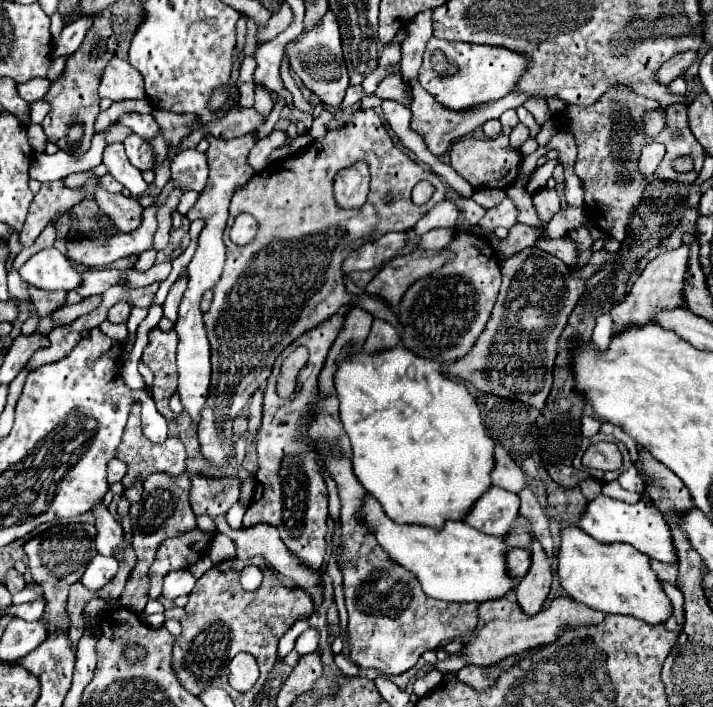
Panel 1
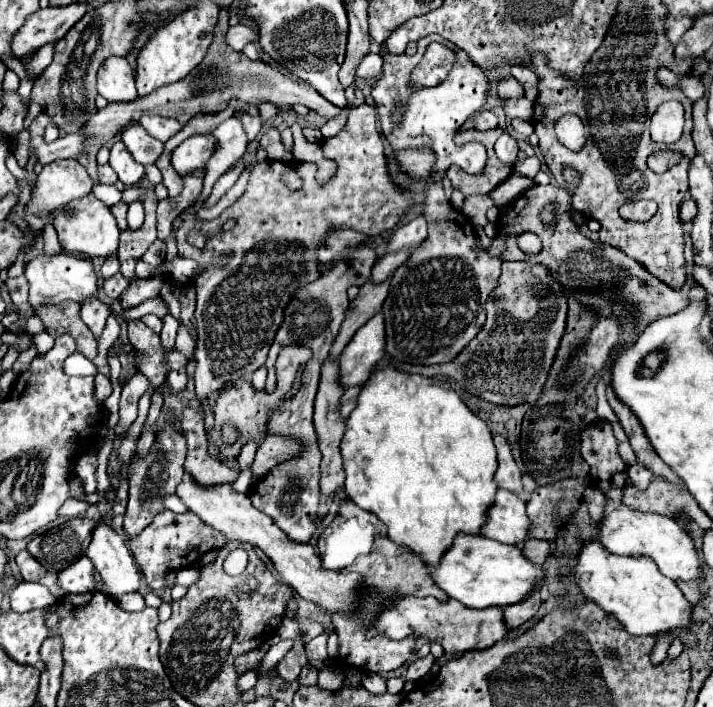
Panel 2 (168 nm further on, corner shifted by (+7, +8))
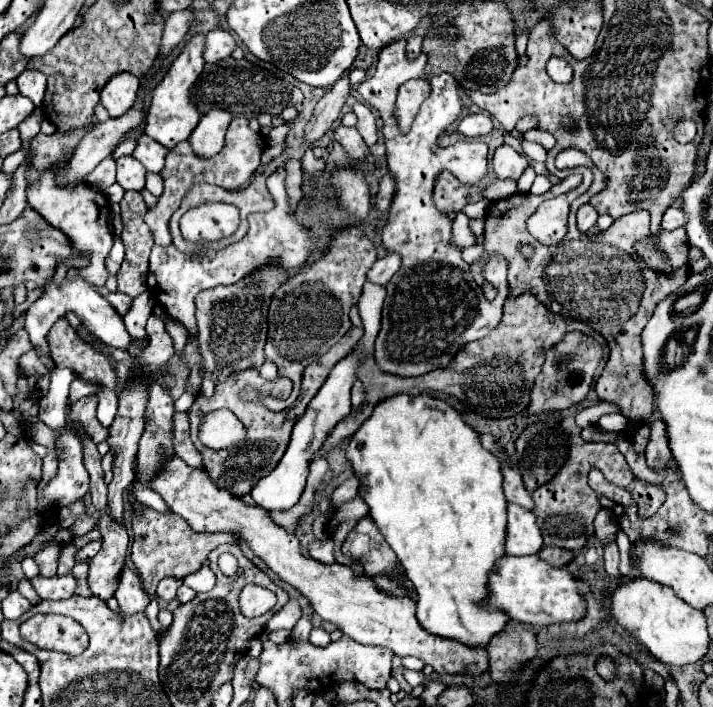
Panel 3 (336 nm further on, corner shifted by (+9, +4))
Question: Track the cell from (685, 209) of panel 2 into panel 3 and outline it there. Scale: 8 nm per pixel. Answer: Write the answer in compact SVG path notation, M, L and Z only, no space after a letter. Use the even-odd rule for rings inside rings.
M671 206L671 208L667 208L667 212L663 214L661 226L663 226L663 230L675 230L675 228L683 226L685 220L687 220L685 212L681 212L681 208L677 208L677 206Z

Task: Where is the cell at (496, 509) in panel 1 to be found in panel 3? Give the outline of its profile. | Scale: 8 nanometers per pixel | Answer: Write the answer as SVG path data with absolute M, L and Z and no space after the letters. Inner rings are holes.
M507 504L505 552L513 556L527 556L527 554L537 554L541 546L543 546L543 536L535 524L533 512L517 504Z

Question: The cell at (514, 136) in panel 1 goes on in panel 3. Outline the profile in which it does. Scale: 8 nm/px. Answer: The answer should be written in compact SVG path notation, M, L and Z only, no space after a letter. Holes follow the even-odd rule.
M503 144L495 150L493 154L493 170L495 174L505 180L505 178L519 178L523 170L529 166L529 158L515 152L511 146Z

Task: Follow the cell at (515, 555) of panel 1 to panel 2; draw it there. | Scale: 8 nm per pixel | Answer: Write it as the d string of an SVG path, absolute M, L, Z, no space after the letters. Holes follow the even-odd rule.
M529 538L527 544L523 544L523 554L525 554L531 562L535 562L537 566L543 566L545 560L549 558L549 554L551 554L551 542Z

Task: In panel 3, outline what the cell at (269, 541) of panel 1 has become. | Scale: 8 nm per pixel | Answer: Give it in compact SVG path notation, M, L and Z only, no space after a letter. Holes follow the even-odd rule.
M175 456L163 466L151 482L151 488L157 490L157 494L161 494L169 504L171 512L183 516L195 532L227 532L237 536L237 540L245 542L283 582L299 590L323 620L335 624L343 634L351 636L359 644L385 646L401 658L421 658L439 674L465 672L473 664L479 664L479 672L487 670L487 648L465 646L451 638L433 636L419 624L415 616L415 600L409 596L385 594L369 576L357 576L353 568L347 568L345 564L323 564L305 556L297 536L275 524L265 508L249 506L231 492L217 488L203 468L191 468Z

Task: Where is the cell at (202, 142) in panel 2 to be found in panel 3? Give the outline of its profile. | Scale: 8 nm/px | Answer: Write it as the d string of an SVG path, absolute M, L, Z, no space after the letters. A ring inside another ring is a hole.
M221 110L207 112L189 136L189 144L193 152L201 158L213 158L223 148L225 132L229 128L231 118L233 116L229 116L229 112L221 112Z

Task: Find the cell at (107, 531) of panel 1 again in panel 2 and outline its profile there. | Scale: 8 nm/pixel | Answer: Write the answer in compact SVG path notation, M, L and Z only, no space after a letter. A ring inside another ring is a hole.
M97 524L91 546L85 552L99 570L111 596L139 592L141 572L125 540L109 526Z

